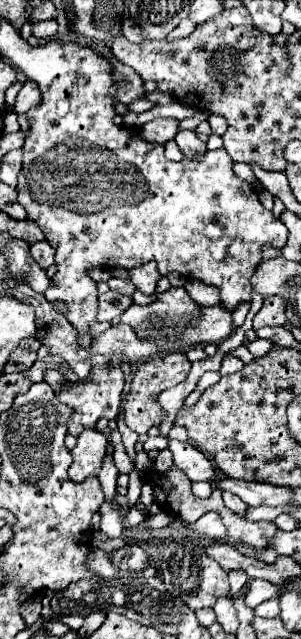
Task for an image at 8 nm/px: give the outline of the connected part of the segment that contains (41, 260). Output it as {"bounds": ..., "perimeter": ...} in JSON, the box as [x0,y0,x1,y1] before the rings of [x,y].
{"bounds":[30,241,54,269],"perimeter":[[[38,241],[30,247],[30,253],[32,257],[36,259],[36,263],[42,267],[42,269],[48,269],[52,263],[54,263],[54,249],[46,243],[46,241]]]}

